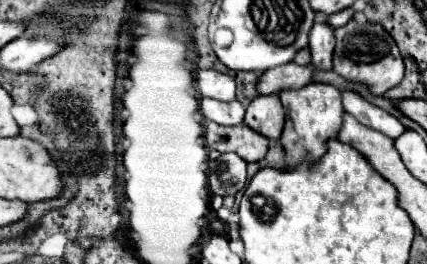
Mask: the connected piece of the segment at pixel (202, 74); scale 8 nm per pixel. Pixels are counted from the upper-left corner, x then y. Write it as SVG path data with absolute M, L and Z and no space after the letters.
M199 69L195 73L195 83L203 97L213 97L219 101L235 99L235 79L231 75L219 73L215 69Z

